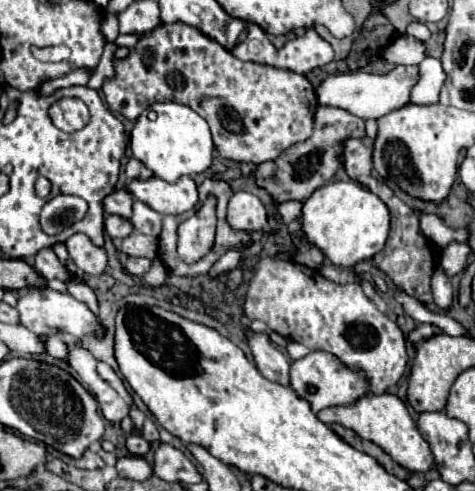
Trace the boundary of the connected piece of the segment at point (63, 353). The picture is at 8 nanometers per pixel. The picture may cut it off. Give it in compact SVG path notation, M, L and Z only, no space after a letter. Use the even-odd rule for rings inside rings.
M39 336L39 338L41 338L41 342L45 344L45 348L47 348L47 352L51 356L61 358L61 360L67 360L67 346L65 346L65 342L59 336L51 336L51 338Z

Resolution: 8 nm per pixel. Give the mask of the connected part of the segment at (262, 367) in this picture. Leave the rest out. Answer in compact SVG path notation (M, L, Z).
M249 332L249 346L255 356L259 372L281 386L289 386L289 370L291 370L291 360L283 352L279 352L271 342L267 334L255 334Z

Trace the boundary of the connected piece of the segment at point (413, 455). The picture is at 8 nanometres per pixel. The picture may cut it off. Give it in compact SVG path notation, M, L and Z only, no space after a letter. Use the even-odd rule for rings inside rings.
M395 394L363 396L353 406L333 406L317 412L317 418L325 424L343 424L345 428L355 430L361 438L381 446L391 458L411 472L429 472L435 466L435 456L431 454L429 442L419 434L415 420L411 418L405 402Z

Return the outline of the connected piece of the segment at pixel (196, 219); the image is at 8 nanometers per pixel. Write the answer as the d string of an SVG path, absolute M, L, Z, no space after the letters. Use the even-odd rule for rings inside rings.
M207 198L201 210L179 226L177 252L183 262L197 262L199 255L204 255L213 247L217 224L216 204L216 198Z

